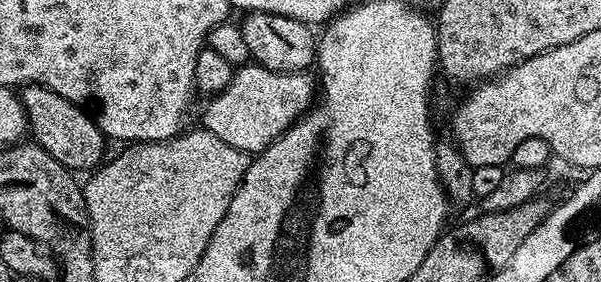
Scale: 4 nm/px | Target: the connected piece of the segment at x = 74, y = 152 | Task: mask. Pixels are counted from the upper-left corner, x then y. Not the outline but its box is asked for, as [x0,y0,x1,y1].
[21,85,109,173]

